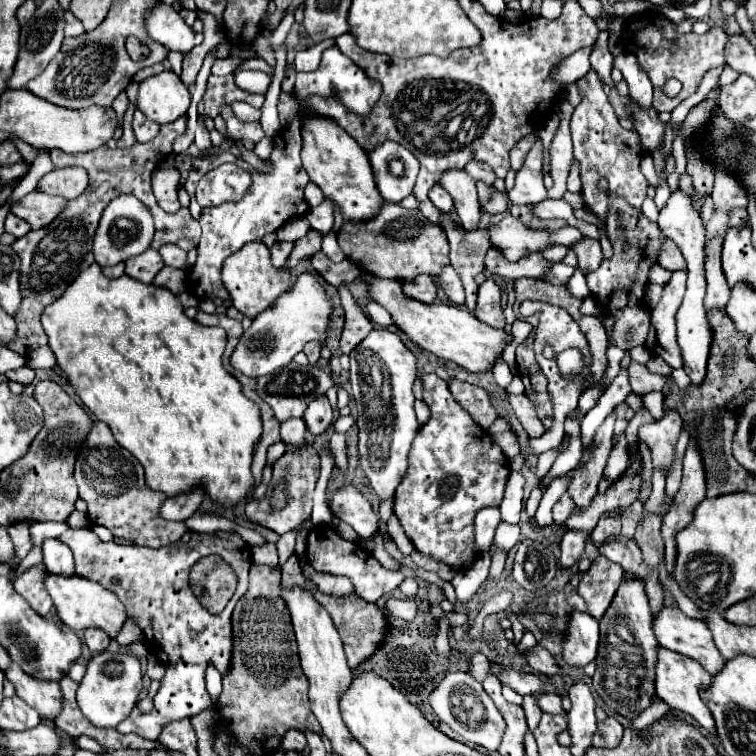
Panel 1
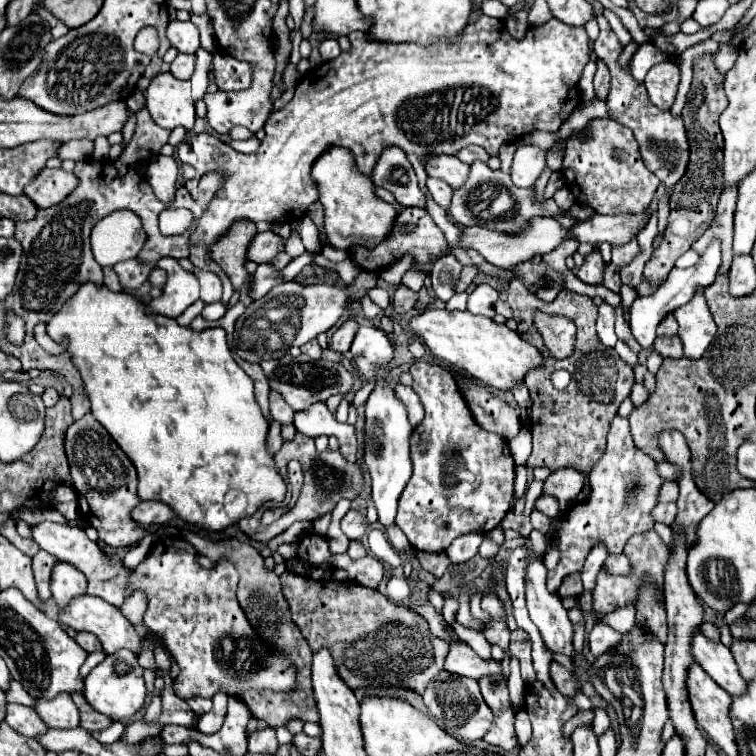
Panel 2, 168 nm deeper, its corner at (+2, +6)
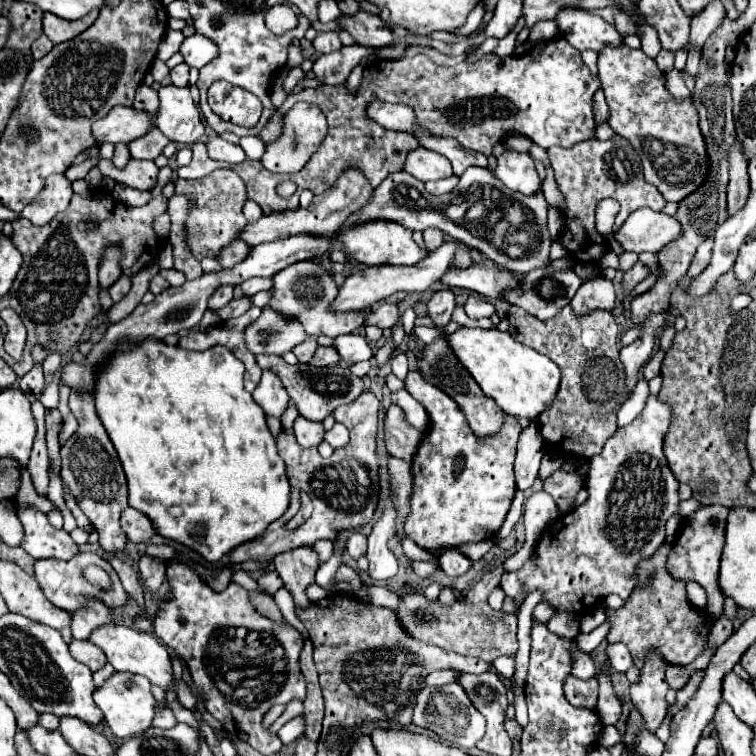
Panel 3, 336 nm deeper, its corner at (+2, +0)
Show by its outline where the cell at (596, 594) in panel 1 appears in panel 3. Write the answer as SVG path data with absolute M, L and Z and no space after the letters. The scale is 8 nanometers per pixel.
M664 542L656 554L646 558L646 562L638 562L638 582L634 586L634 594L616 610L606 610L606 618L610 622L608 642L622 642L628 646L634 664L642 668L644 654L650 648L656 648L662 658L670 664L690 664L702 652L710 626L714 618L706 614L698 614L688 598L686 598L686 584L676 582L670 578L666 570L666 558L670 552L670 544Z

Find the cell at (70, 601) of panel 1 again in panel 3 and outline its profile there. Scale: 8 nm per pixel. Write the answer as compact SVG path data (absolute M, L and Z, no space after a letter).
M106 624L106 626L98 626L96 630L92 630L88 640L102 648L108 662L116 670L146 676L152 684L158 684L160 688L170 686L170 682L172 682L172 658L170 658L166 646L160 644L154 634L146 634L146 632L140 632L140 630L134 630L128 626L120 626L120 624Z

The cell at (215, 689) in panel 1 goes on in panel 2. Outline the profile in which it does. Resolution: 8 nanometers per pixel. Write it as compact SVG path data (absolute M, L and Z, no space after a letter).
M222 694L212 698L214 708L202 716L202 722L198 722L202 734L214 734L222 728L224 716L226 716L226 700L228 700L228 696L222 696Z

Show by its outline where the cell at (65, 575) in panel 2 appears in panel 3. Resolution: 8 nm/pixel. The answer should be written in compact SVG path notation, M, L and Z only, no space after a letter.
M86 598L86 602L80 606L80 610L74 610L70 612L72 616L72 636L76 640L88 640L90 636L90 630L102 626L102 624L110 624L114 622L112 616L110 616L110 610L96 598Z

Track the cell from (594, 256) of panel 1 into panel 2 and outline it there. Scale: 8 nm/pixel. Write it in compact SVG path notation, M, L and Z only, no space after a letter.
M592 252L590 256L586 256L582 268L576 272L578 280L582 280L584 284L594 284L600 286L602 284L602 276L604 276L604 260L600 256L600 252Z

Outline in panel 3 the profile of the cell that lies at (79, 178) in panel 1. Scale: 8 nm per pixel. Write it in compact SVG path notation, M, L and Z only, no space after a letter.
M52 174L46 180L44 190L38 194L34 202L30 202L22 210L22 218L30 220L34 226L48 224L58 212L66 210L68 202L72 198L72 186L70 180L64 174Z

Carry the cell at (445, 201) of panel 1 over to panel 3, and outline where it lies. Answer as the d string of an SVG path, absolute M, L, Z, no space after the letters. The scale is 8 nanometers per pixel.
M446 178L446 180L436 180L436 182L426 182L426 190L434 196L442 196L454 190L454 186L458 184L458 178Z

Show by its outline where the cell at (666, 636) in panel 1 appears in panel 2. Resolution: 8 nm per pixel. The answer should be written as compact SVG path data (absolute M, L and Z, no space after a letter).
M696 630L692 652L704 672L714 678L716 684L720 684L730 696L746 694L746 680L740 676L732 652L722 642L710 642L700 630Z

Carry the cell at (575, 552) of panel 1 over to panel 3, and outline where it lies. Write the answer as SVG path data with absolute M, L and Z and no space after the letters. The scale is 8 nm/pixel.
M650 396L640 416L610 436L610 440L604 444L604 450L590 460L590 472L586 476L588 500L582 506L562 514L542 532L534 554L520 570L502 574L500 586L510 598L514 598L516 606L522 604L522 584L526 584L528 590L540 588L544 592L544 600L550 602L554 610L566 610L578 616L590 614L596 602L608 594L618 594L622 600L630 596L636 578L636 564L654 554L654 550L664 542L666 520L678 514L678 480L672 476L662 452L662 438L668 430L668 424L670 406Z

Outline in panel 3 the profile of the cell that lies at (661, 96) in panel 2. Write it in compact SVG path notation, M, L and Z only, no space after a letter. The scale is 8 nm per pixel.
M668 72L668 74L666 74L666 90L668 90L670 96L676 98L676 100L690 98L690 90L688 90L688 86L684 84L682 78L678 78L676 72Z

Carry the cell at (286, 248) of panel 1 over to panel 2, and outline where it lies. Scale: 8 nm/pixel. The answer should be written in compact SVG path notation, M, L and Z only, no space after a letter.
M256 232L246 250L246 258L256 264L264 264L270 262L278 252L282 252L282 240L278 240L274 232Z

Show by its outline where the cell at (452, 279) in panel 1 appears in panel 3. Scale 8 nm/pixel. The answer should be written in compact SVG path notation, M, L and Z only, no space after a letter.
M459 242L458 250L454 260L456 268L466 268L466 266L470 266L470 262L472 261L468 254L468 246L462 242Z

